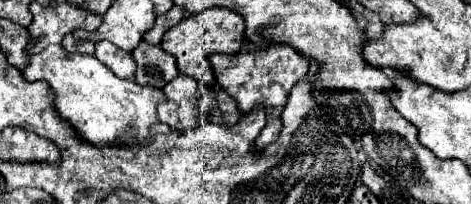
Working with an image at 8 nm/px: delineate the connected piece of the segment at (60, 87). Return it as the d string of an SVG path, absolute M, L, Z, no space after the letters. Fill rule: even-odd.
M60 44L48 46L40 54L28 54L30 66L22 72L28 80L46 80L56 94L60 116L92 144L134 144L148 138L148 128L158 122L156 106L164 102L164 92L152 86L140 86L134 80L122 80L112 74L96 56L68 56Z

